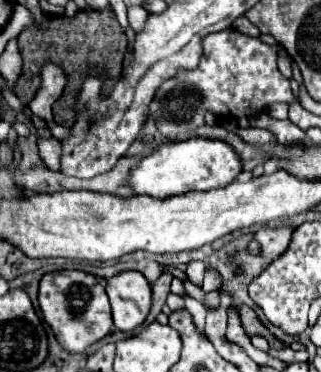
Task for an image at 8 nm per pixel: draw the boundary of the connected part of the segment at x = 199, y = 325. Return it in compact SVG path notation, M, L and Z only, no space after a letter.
M186 296L183 299L185 302L185 308L191 314L197 331L202 334L206 334L205 320L207 315L207 309L203 306L203 304L190 296Z

